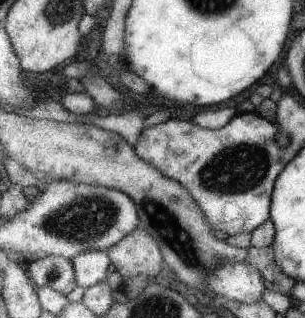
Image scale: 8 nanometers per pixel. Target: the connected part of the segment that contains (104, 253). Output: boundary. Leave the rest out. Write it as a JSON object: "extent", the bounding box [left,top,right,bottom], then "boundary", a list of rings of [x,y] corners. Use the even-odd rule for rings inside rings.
{"extent":[73,250,111,289],"boundary":[[[91,250],[91,252],[83,252],[79,257],[73,259],[77,269],[77,280],[79,286],[89,289],[93,285],[106,280],[107,268],[111,264],[108,250]]]}

